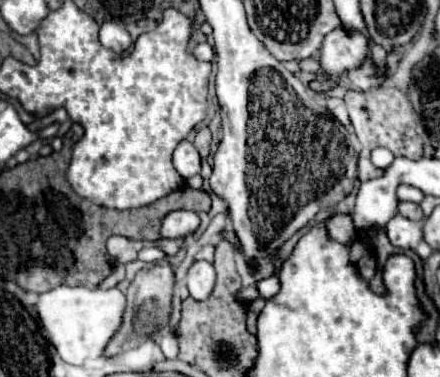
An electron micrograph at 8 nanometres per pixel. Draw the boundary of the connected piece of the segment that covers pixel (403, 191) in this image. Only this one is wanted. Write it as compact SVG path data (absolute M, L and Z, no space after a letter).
M401 185L397 189L397 199L399 201L413 201L413 203L421 203L423 201L423 193L419 193L419 189L411 189L409 185Z

